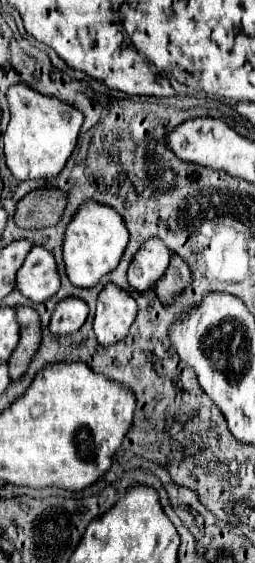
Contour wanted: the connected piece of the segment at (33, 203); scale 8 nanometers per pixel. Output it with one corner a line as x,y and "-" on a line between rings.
56,187
34,189
18,201
16,225
24,229
52,227
62,219
66,203
66,193

